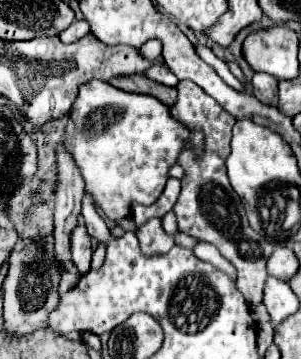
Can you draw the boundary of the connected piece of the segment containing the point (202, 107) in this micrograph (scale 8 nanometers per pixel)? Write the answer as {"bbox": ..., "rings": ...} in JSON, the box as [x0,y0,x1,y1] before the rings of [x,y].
{"bbox":[171,81,273,307],"rings":[[[179,81],[177,91],[179,91],[177,103],[171,107],[173,117],[185,123],[187,127],[201,129],[205,133],[205,153],[199,161],[191,155],[189,149],[185,149],[179,155],[179,165],[185,167],[185,177],[181,181],[181,195],[173,207],[173,213],[177,217],[177,227],[179,231],[199,241],[215,245],[219,253],[235,265],[237,289],[243,293],[247,305],[255,307],[263,301],[263,287],[267,281],[265,263],[273,251],[273,245],[269,245],[265,239],[261,239],[259,233],[255,233],[249,227],[241,199],[231,189],[231,183],[227,179],[225,157],[229,155],[231,129],[237,119],[231,113],[227,113],[213,97],[209,97],[193,81]]]}

